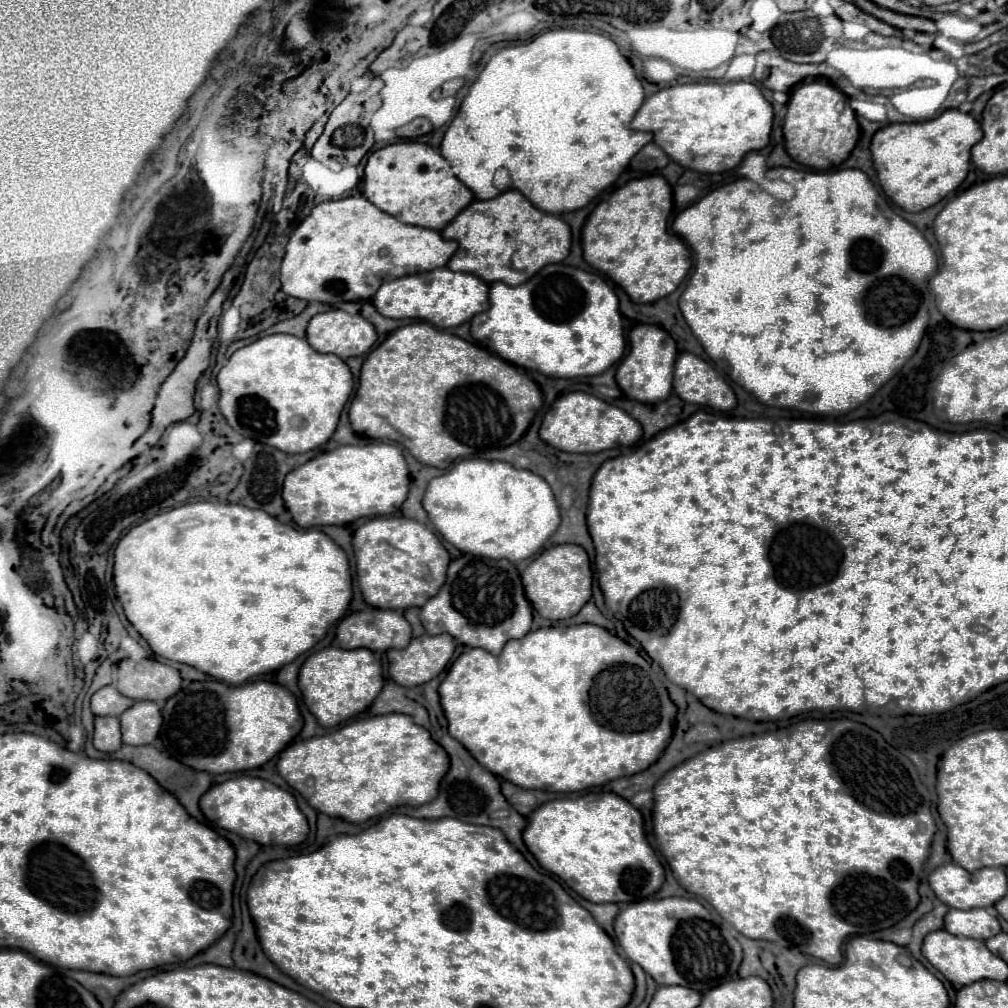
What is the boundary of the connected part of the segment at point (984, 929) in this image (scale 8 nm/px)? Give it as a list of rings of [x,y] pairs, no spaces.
[[[950,909],[944,919],[944,929],[956,937],[972,937],[982,941],[1002,931],[998,919],[990,915],[986,909],[970,909],[970,911]]]

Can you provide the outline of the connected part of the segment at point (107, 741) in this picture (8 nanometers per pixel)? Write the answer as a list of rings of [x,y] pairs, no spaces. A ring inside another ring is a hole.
[[[96,717],[94,721],[94,747],[104,753],[114,753],[122,747],[120,719],[118,717]]]

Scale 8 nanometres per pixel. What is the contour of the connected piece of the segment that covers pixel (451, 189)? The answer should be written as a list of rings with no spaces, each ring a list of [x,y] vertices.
[[[414,141],[392,143],[374,151],[364,167],[362,193],[398,221],[436,231],[442,231],[474,199],[474,193],[450,173],[450,163],[434,147]]]

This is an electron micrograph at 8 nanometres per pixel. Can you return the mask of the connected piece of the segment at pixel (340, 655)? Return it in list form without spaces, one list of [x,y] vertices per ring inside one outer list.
[[[326,647],[310,655],[298,677],[298,687],[304,695],[304,703],[322,727],[336,727],[364,713],[382,691],[382,667],[380,661],[368,649],[338,649]]]

